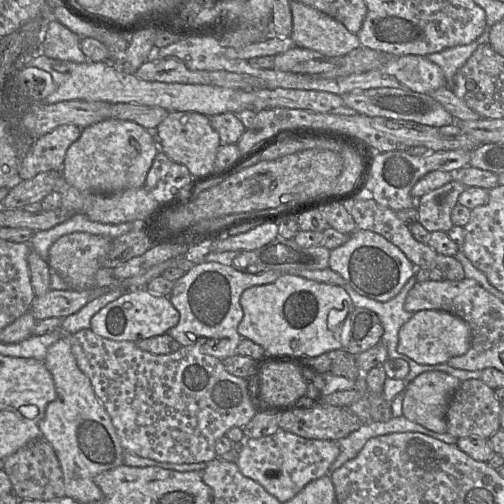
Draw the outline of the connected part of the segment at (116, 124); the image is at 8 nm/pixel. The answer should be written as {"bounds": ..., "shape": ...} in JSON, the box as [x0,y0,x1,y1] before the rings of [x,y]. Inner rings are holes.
{"bounds":[61,118,156,194],"shape":[[[108,118],[82,129],[80,137],[67,149],[61,174],[69,185],[80,191],[110,194],[143,187],[156,155],[155,140],[147,129],[133,121]]]}

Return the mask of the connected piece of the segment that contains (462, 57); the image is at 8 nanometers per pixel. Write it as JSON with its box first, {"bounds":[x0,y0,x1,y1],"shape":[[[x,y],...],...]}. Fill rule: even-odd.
{"bounds":[426,28,490,88],"shape":[[[490,28],[484,40],[480,43],[470,43],[467,45],[459,45],[442,50],[441,52],[429,54],[426,57],[436,65],[438,65],[446,78],[446,85],[453,88],[454,77],[459,69],[466,63],[469,57],[481,44],[489,43]]]}

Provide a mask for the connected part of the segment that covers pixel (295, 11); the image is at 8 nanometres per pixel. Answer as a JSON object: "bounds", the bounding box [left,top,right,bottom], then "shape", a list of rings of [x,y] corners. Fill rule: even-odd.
{"bounds":[290,1,361,57],"shape":[[[290,1],[293,30],[291,38],[296,47],[320,52],[328,57],[345,56],[361,46],[357,34],[351,33],[339,21],[298,1]]]}

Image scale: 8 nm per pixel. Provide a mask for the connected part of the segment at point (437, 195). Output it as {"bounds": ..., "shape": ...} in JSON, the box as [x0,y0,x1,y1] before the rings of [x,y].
{"bounds":[416,180,465,232],"shape":[[[452,180],[424,194],[416,201],[418,222],[429,232],[450,230],[453,226],[452,209],[465,189],[465,185]]]}

